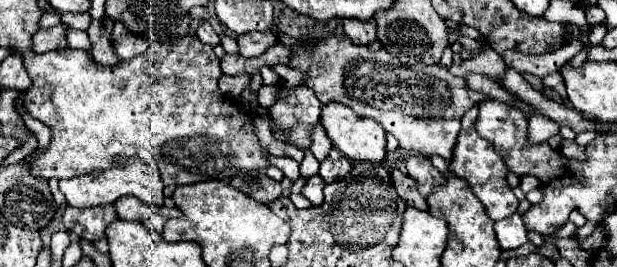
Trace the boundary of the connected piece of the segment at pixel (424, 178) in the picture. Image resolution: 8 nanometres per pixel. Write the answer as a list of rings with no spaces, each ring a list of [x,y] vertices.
[[[414,154],[414,156],[408,156],[408,158],[404,160],[404,164],[406,164],[406,174],[416,182],[416,188],[418,188],[418,192],[420,192],[424,198],[428,198],[428,194],[432,194],[434,188],[444,186],[446,180],[448,180],[446,174],[438,172],[438,170],[432,166],[432,162],[430,162],[428,156]]]

